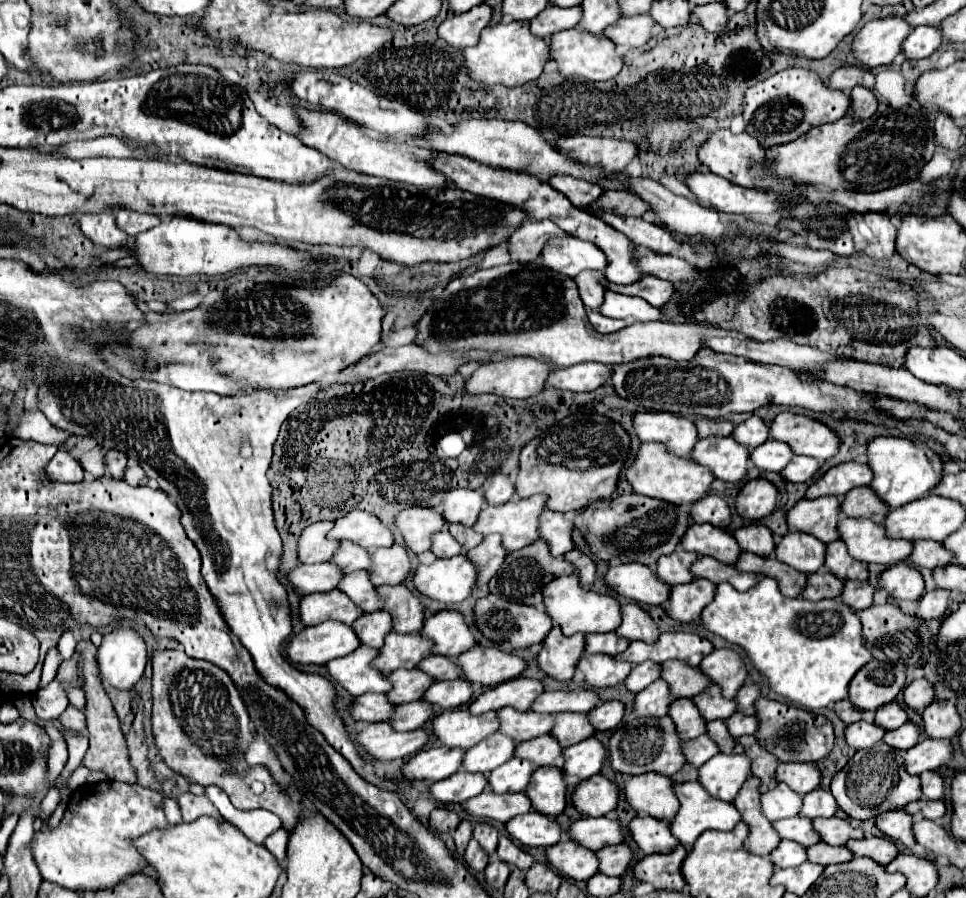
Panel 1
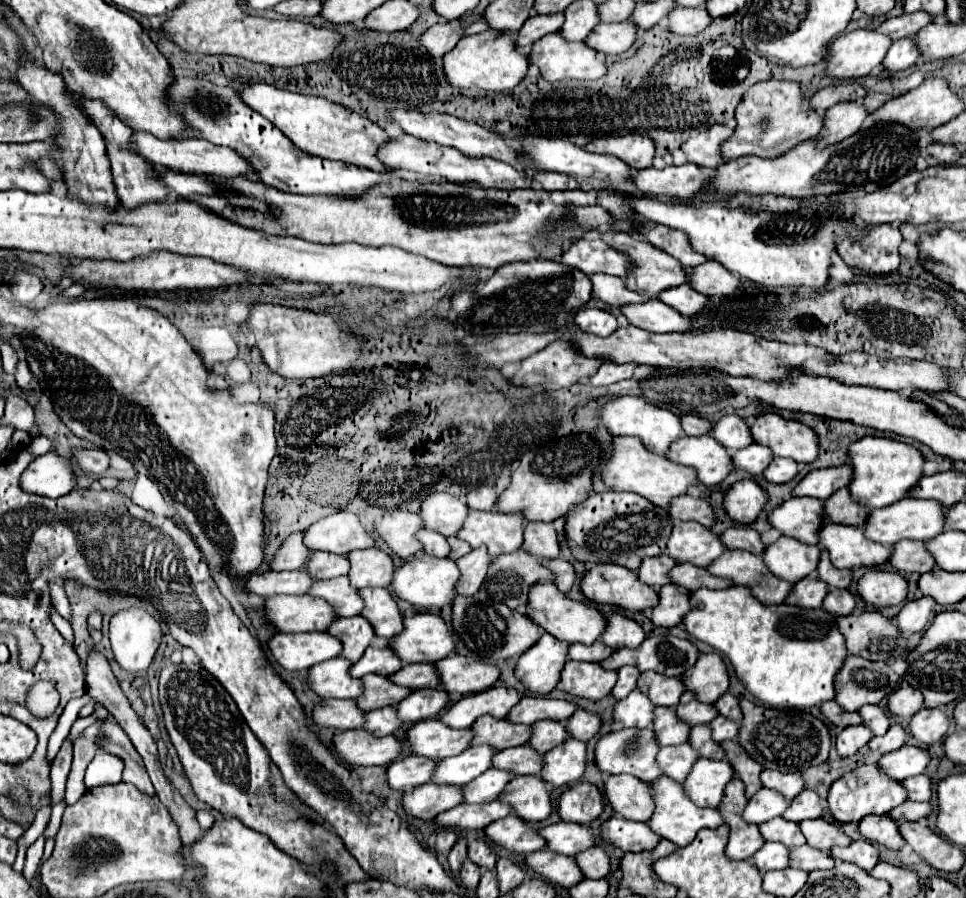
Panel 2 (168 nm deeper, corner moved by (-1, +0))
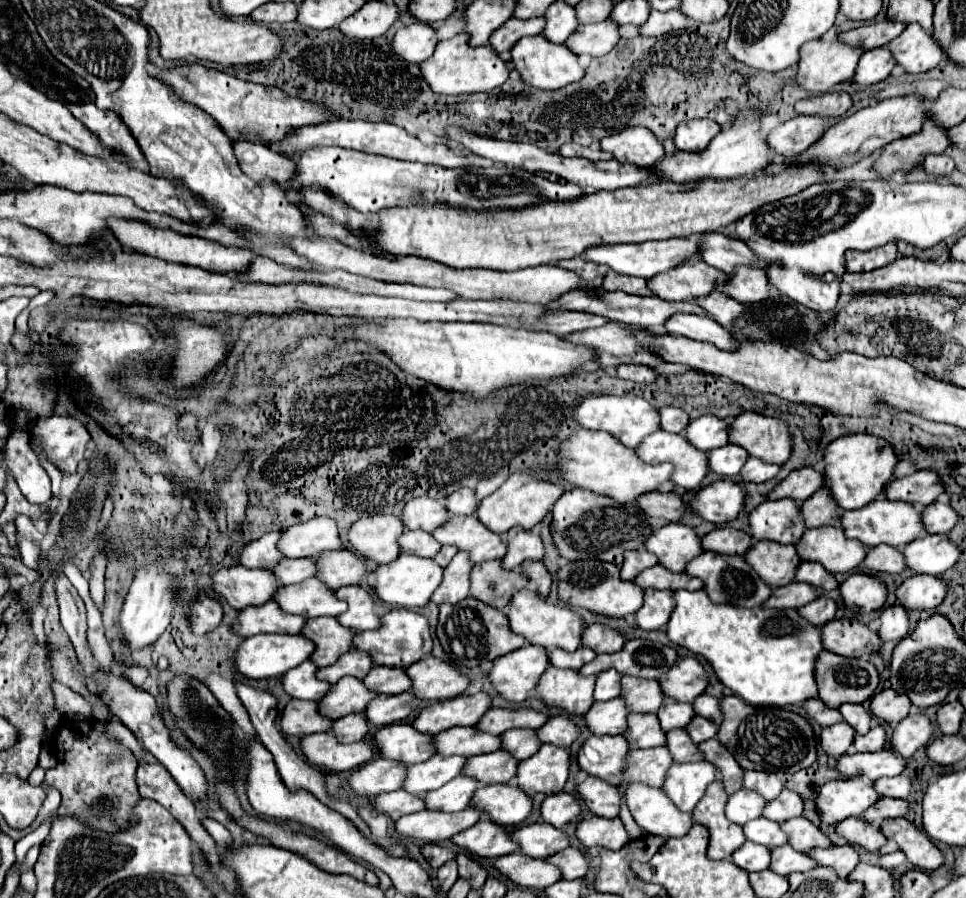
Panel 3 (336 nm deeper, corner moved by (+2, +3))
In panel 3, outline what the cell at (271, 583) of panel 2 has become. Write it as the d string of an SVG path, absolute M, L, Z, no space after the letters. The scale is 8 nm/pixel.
M233 565L211 575L211 589L237 611L267 603L277 587L279 583L275 575L267 569L247 569Z

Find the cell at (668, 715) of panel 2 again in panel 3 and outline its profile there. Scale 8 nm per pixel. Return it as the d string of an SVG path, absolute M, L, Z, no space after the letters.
M631 713L629 731L625 733L625 739L631 749L651 749L665 743L665 731L661 729L657 715Z

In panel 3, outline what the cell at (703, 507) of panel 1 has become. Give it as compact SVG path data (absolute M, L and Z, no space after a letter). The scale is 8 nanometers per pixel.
M651 491L651 493L641 495L641 499L637 499L635 505L641 507L641 511L645 511L645 515L655 517L655 519L665 519L669 523L679 521L685 511L685 503L679 495L659 493L659 491Z

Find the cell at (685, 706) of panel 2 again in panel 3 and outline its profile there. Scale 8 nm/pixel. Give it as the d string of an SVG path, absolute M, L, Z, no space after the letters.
M663 699L663 705L657 711L657 719L661 723L661 729L665 731L685 727L693 715L695 713L693 707L689 707L689 703L679 703L673 699Z

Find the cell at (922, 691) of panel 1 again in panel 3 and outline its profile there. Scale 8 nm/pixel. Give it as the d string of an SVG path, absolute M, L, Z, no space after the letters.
M883 689L875 697L871 697L871 705L869 705L871 715L875 715L877 719L889 725L895 725L901 719L905 719L905 715L909 715L909 709L911 709L909 697L893 689Z

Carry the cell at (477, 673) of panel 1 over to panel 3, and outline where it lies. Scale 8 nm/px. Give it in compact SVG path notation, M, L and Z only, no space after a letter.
M433 655L409 665L405 673L413 683L411 693L423 701L453 699L461 695L469 685L469 679L459 673L457 667L435 659Z

